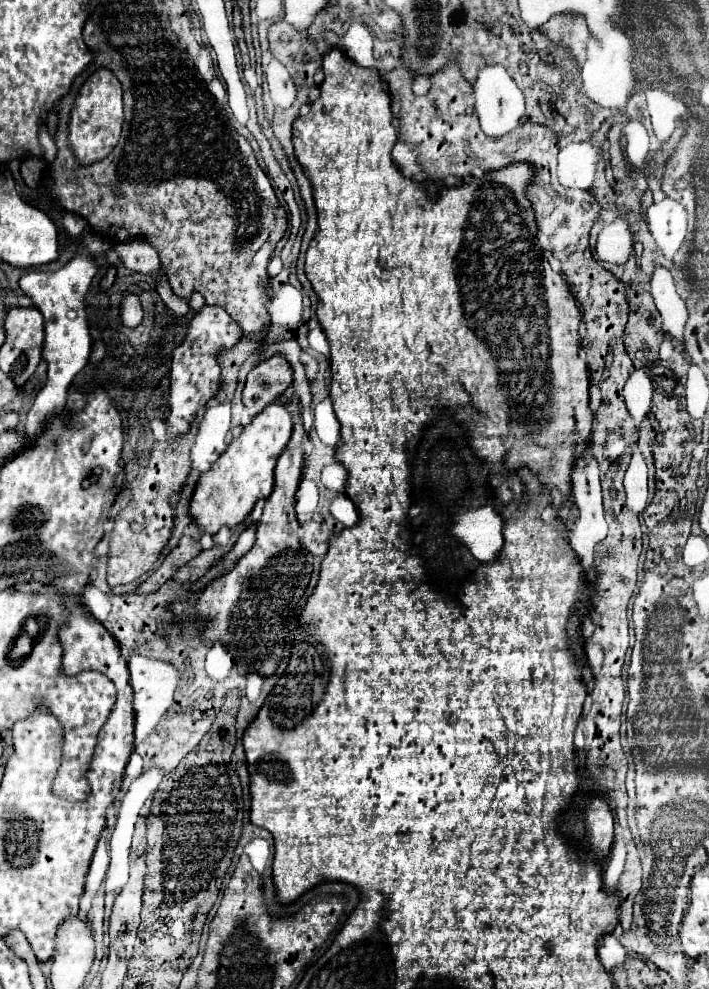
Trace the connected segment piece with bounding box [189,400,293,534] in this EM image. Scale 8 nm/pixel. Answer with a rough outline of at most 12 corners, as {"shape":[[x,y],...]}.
{"shape":[[279,400],[199,478],[189,514],[203,534],[235,528],[273,492],[291,440]]}

